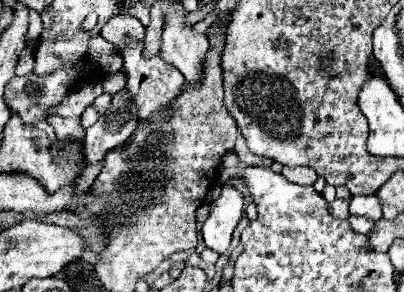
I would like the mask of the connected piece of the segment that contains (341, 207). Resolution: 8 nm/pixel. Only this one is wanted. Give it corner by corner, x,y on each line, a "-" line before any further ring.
336,198
336,200
330,204
330,214
332,214
334,218
342,218
342,220
348,220
348,218
350,218
348,206
350,206
350,200
344,200
344,198

